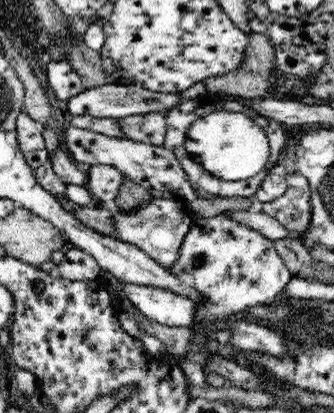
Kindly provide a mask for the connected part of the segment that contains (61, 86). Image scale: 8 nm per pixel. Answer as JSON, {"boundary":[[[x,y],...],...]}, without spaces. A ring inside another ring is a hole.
{"boundary":[[[52,59],[48,63],[48,82],[58,99],[68,101],[74,95],[85,91],[80,75],[68,61]]]}

